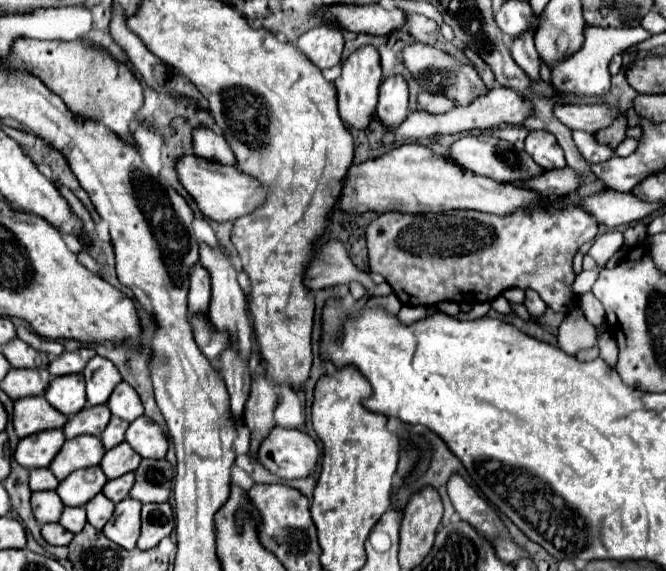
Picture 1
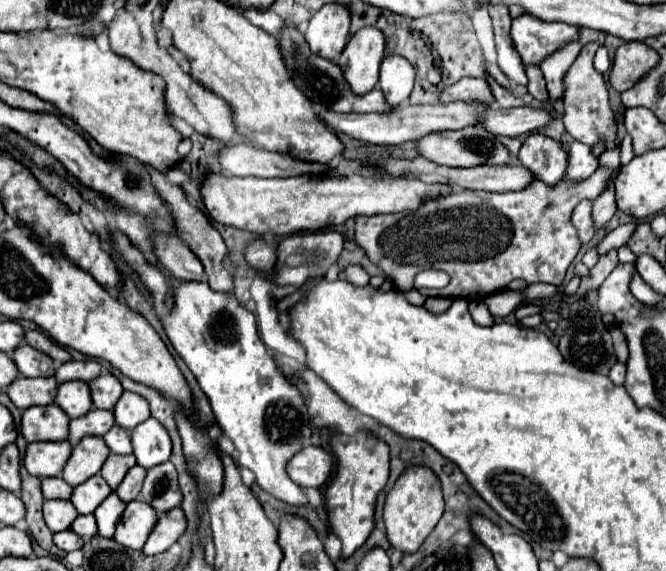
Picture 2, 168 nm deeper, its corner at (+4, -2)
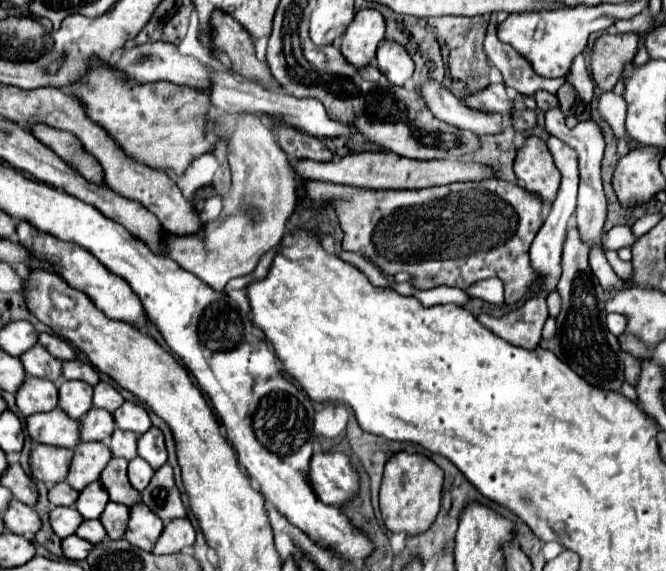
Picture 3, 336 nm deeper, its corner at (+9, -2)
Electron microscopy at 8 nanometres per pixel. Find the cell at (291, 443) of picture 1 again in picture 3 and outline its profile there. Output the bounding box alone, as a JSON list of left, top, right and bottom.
[308,452,358,506]

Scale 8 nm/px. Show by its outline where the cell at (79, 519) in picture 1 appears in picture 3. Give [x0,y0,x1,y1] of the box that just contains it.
[76,520,106,544]

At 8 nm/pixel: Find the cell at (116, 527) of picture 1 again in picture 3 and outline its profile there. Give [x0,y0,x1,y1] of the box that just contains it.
[124,502,164,550]

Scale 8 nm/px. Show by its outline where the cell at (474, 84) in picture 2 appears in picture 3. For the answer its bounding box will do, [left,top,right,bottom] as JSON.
[462,84,514,114]

